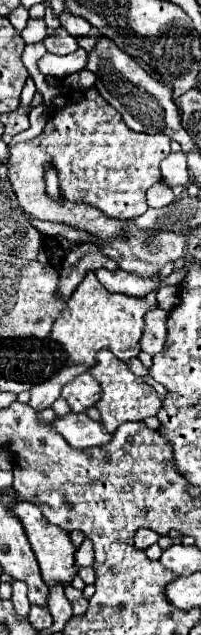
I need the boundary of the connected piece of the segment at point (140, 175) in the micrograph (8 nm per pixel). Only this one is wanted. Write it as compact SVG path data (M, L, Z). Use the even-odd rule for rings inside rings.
M95 88L67 98L67 106L49 116L43 138L43 148L53 156L63 196L87 202L111 218L141 216L147 210L145 192L161 180L159 164L171 152L169 136L133 132ZM53 128L55 132L49 132Z

